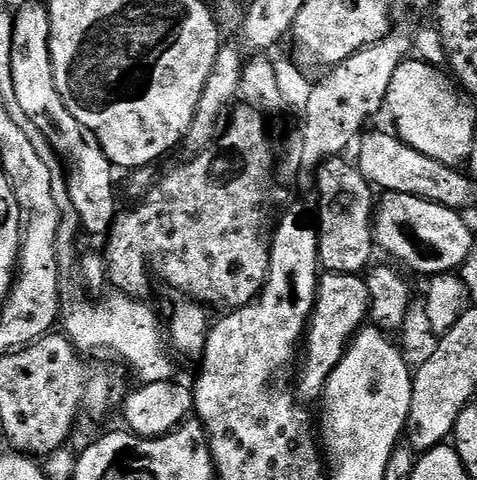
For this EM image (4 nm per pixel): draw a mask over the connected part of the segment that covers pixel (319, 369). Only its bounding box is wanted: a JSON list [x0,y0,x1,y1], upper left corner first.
[299,272,368,402]

